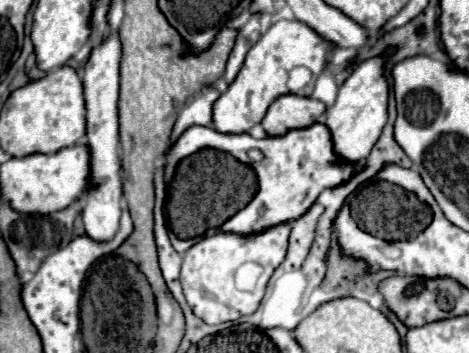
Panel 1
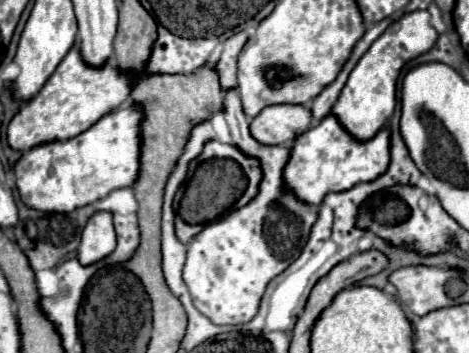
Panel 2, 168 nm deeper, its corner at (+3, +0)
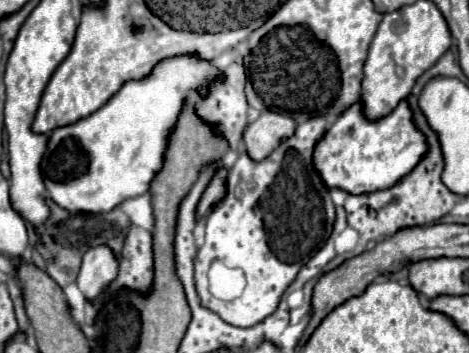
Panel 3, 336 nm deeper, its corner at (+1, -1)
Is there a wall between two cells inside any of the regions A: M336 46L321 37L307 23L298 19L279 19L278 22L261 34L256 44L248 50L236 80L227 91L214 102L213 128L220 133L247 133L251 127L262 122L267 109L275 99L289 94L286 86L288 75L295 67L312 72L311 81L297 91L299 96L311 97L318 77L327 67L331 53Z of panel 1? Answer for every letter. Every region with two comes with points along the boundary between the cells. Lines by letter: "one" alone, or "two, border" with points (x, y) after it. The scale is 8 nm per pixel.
A: one

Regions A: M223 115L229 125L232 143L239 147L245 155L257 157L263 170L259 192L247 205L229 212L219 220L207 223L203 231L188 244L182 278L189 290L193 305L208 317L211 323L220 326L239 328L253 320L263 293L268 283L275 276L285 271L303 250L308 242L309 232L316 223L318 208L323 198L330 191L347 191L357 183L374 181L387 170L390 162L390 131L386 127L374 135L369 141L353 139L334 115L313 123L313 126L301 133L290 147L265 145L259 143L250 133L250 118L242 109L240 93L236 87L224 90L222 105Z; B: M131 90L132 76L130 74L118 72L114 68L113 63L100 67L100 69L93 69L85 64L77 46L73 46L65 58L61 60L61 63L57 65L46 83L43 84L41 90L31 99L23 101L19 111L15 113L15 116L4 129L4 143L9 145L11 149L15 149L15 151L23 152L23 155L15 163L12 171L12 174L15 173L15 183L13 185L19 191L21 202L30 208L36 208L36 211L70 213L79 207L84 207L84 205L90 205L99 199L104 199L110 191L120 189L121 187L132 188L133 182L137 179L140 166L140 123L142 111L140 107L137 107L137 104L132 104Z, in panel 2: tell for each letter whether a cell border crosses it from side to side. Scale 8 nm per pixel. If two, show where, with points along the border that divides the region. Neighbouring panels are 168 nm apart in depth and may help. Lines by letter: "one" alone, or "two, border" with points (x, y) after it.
A: two, border (290, 147), (288, 157), (281, 171), (283, 185), (302, 202), (318, 207)
B: two, border (131, 104), (110, 111), (71, 138), (38, 144), (23, 152)

